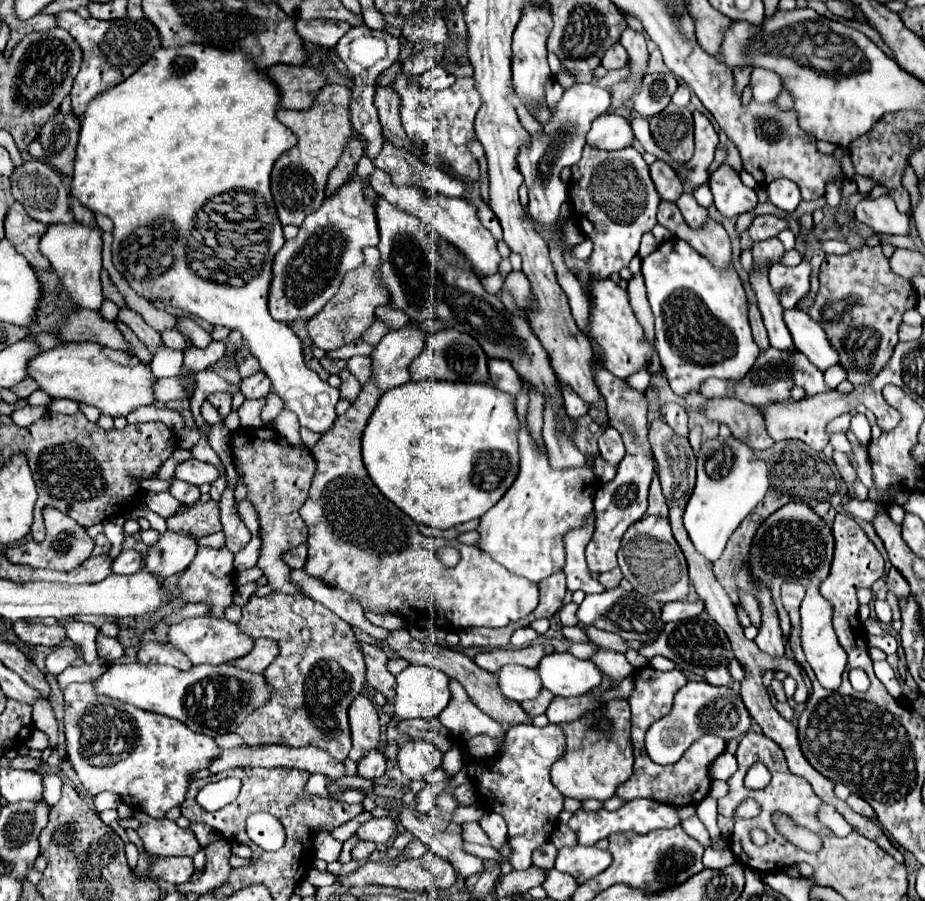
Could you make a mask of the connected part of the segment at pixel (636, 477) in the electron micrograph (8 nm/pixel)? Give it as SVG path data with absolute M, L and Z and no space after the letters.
M596 355L596 371L600 371L600 391L604 391L604 399L608 405L608 419L610 425L620 431L622 441L626 445L626 455L618 465L616 477L610 483L604 483L594 497L594 513L596 513L596 523L594 523L594 533L592 539L586 547L586 561L588 569L592 573L604 573L614 569L616 563L616 551L620 547L620 539L624 531L636 523L638 519L644 517L646 507L648 507L648 487L654 475L654 457L652 457L652 447L648 443L648 423L646 423L646 403L640 403L640 391L634 391L626 387L626 383L618 377L614 377L610 371L602 367Z

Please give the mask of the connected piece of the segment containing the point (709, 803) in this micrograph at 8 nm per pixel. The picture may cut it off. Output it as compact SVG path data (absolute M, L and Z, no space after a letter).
M707 795L698 805L696 806L696 812L698 818L704 823L705 827L707 828L711 839L713 840L714 844L712 848L723 851L727 848L728 843L724 840L719 839L720 830L717 825L717 800L710 795Z

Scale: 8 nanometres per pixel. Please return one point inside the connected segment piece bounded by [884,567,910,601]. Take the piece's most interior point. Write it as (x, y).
(896, 586)

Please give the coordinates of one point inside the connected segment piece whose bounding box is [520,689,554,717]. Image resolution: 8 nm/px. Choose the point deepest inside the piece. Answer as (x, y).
(536, 706)

